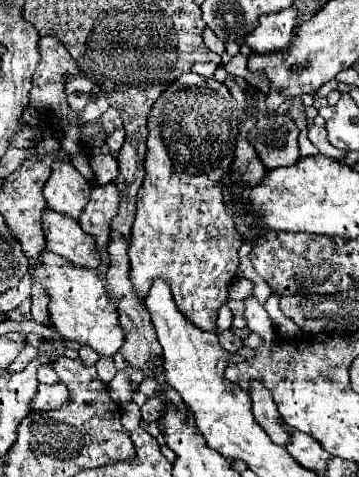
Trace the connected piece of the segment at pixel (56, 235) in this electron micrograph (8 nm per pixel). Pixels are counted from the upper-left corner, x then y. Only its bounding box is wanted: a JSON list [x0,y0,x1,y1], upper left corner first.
[43,208,99,270]

